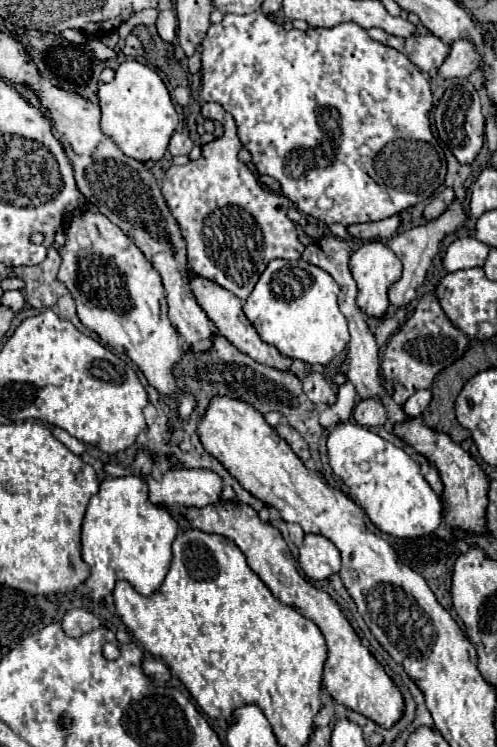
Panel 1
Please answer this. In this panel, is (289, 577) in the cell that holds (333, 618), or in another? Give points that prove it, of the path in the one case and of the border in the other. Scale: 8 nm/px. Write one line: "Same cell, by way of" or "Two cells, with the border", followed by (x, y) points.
Same cell, by way of (309, 599)

